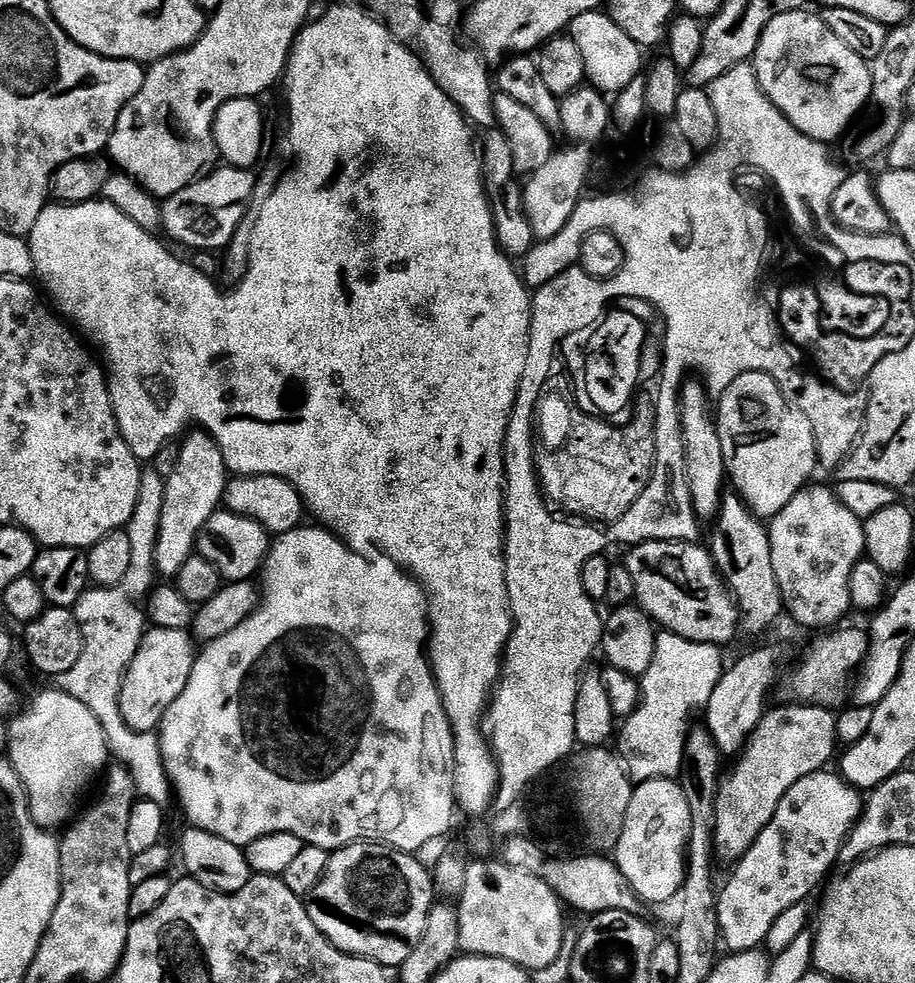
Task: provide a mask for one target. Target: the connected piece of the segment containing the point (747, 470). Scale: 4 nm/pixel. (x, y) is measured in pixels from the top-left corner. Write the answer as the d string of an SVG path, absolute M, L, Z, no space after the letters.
M761 372L734 378L718 397L714 415L731 487L736 487L733 489L758 518L777 516L818 472L816 439L810 422L789 404L776 383Z

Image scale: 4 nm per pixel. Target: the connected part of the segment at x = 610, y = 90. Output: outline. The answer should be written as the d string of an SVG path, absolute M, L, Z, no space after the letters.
M597 10L579 15L568 34L582 53L587 83L605 95L615 96L641 75L643 49L607 13Z

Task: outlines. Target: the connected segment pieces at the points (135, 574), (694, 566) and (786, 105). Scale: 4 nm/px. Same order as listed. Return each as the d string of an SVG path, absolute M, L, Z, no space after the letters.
M148 466L141 471L140 485L138 486L138 502L134 506L134 514L128 519L126 531L130 538L130 546L134 546L134 554L130 557L130 570L126 573L126 578L116 588L102 588L99 586L89 587L87 592L80 596L80 600L75 606L75 614L78 618L78 626L82 630L82 655L78 658L78 663L74 665L66 677L63 685L63 692L70 694L70 698L78 698L98 722L102 722L102 730L108 739L108 746L113 757L116 756L121 765L127 768L134 778L136 795L141 800L149 800L157 806L167 809L170 802L173 803L174 793L172 783L168 777L168 771L162 758L160 749L160 737L156 732L135 732L126 726L126 722L120 713L120 691L126 670L138 650L146 631L146 612L142 607L142 601L153 591L158 580L156 570L156 543L158 542L158 526L162 522L162 498L166 498L165 477L159 476L155 467Z
M647 540L644 544L638 544L627 549L628 552L628 560L626 559L626 567L630 570L630 578L634 578L634 590L636 591L636 599L635 603L640 607L647 616L652 619L653 624L659 626L665 632L672 632L676 636L681 636L682 638L690 638L690 642L702 642L703 644L715 644L717 646L725 646L724 644L728 644L732 639L735 638L736 632L738 636L738 629L740 628L740 609L736 606L736 598L732 595L731 592L728 591L728 585L724 583L724 577L721 576L720 572L716 569L716 564L712 561L711 551L707 547L699 548L701 545L696 542L669 542L666 540Z
M801 10L799 12L787 12L786 14L777 14L777 16L768 23L766 26L766 30L762 34L762 38L758 42L758 46L756 47L756 55L752 57L750 63L753 68L756 69L756 77L758 78L758 82L762 86L762 90L764 93L770 98L770 102L774 102L774 106L778 106L778 110L782 110L782 114L785 116L786 119L790 123L792 123L795 128L799 130L799 132L803 136L808 136L811 140L819 140L821 142L829 142L828 140L836 140L839 138L840 135L843 134L844 131L847 130L848 127L851 126L852 123L856 120L856 115L859 114L860 111L863 110L864 107L869 107L871 98L872 98L872 70L869 64L869 61L864 60L858 54L854 54L854 50L850 50L850 46L846 46L846 42L842 42L842 38L838 38L838 34L834 34L834 30L830 30L830 26L826 26L826 22L819 16L811 16L811 11L808 10Z

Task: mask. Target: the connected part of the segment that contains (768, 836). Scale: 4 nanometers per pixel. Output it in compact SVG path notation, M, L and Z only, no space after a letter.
M821 770L819 772L815 772L814 774L810 774L806 778L802 778L802 782L794 782L794 786L790 786L790 790L786 790L786 798L782 798L782 802L778 802L778 810L774 814L774 818L770 818L770 826L766 826L766 830L762 830L762 834L758 834L758 838L754 842L754 846L750 846L750 850L746 850L746 854L742 857L742 859L735 861L733 868L736 869L733 870L732 877L730 877L729 880L725 882L725 884L723 881L722 887L719 889L718 892L718 895L720 897L720 901L718 902L718 918L720 919L720 935L722 937L722 944L725 949L728 948L727 951L729 953L735 954L737 952L745 952L746 950L750 950L751 948L761 947L761 945L763 945L764 939L766 938L766 934L770 934L770 926L774 926L774 922L777 920L777 918L780 917L780 915L782 915L785 910L790 910L790 906L805 903L805 901L809 899L807 896L810 895L816 887L818 887L817 889L819 889L821 885L825 883L824 875L826 875L832 867L837 867L840 858L840 847L844 845L844 843L846 842L846 838L852 833L852 827L860 821L860 814L864 810L865 797L862 795L861 789L852 787L852 785L849 784L847 780L843 778L843 776L837 774L835 771L833 772L834 773L832 773L832 770Z

